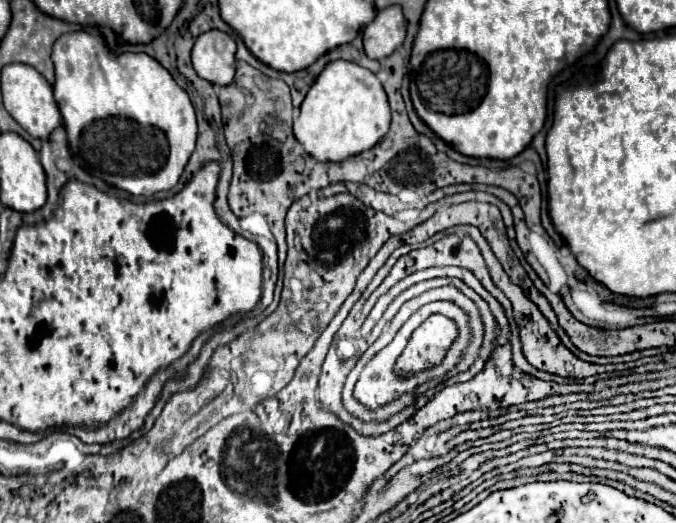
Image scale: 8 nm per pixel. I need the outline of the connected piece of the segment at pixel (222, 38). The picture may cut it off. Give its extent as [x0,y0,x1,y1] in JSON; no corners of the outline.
[193,30,235,86]

